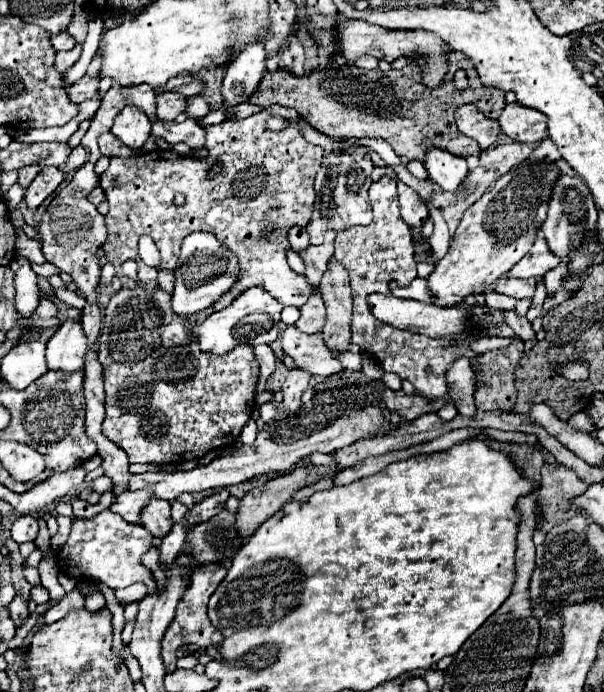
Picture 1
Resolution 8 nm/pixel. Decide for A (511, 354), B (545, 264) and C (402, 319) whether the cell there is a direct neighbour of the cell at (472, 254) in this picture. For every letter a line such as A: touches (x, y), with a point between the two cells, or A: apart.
A: apart
B: touches (523, 256)
C: touches (444, 306)

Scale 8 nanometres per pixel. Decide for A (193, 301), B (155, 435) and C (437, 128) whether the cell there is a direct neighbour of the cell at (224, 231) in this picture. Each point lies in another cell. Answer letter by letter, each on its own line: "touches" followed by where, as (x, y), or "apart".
A: touches (221, 245)
B: touches (141, 287)
C: touches (286, 106)

